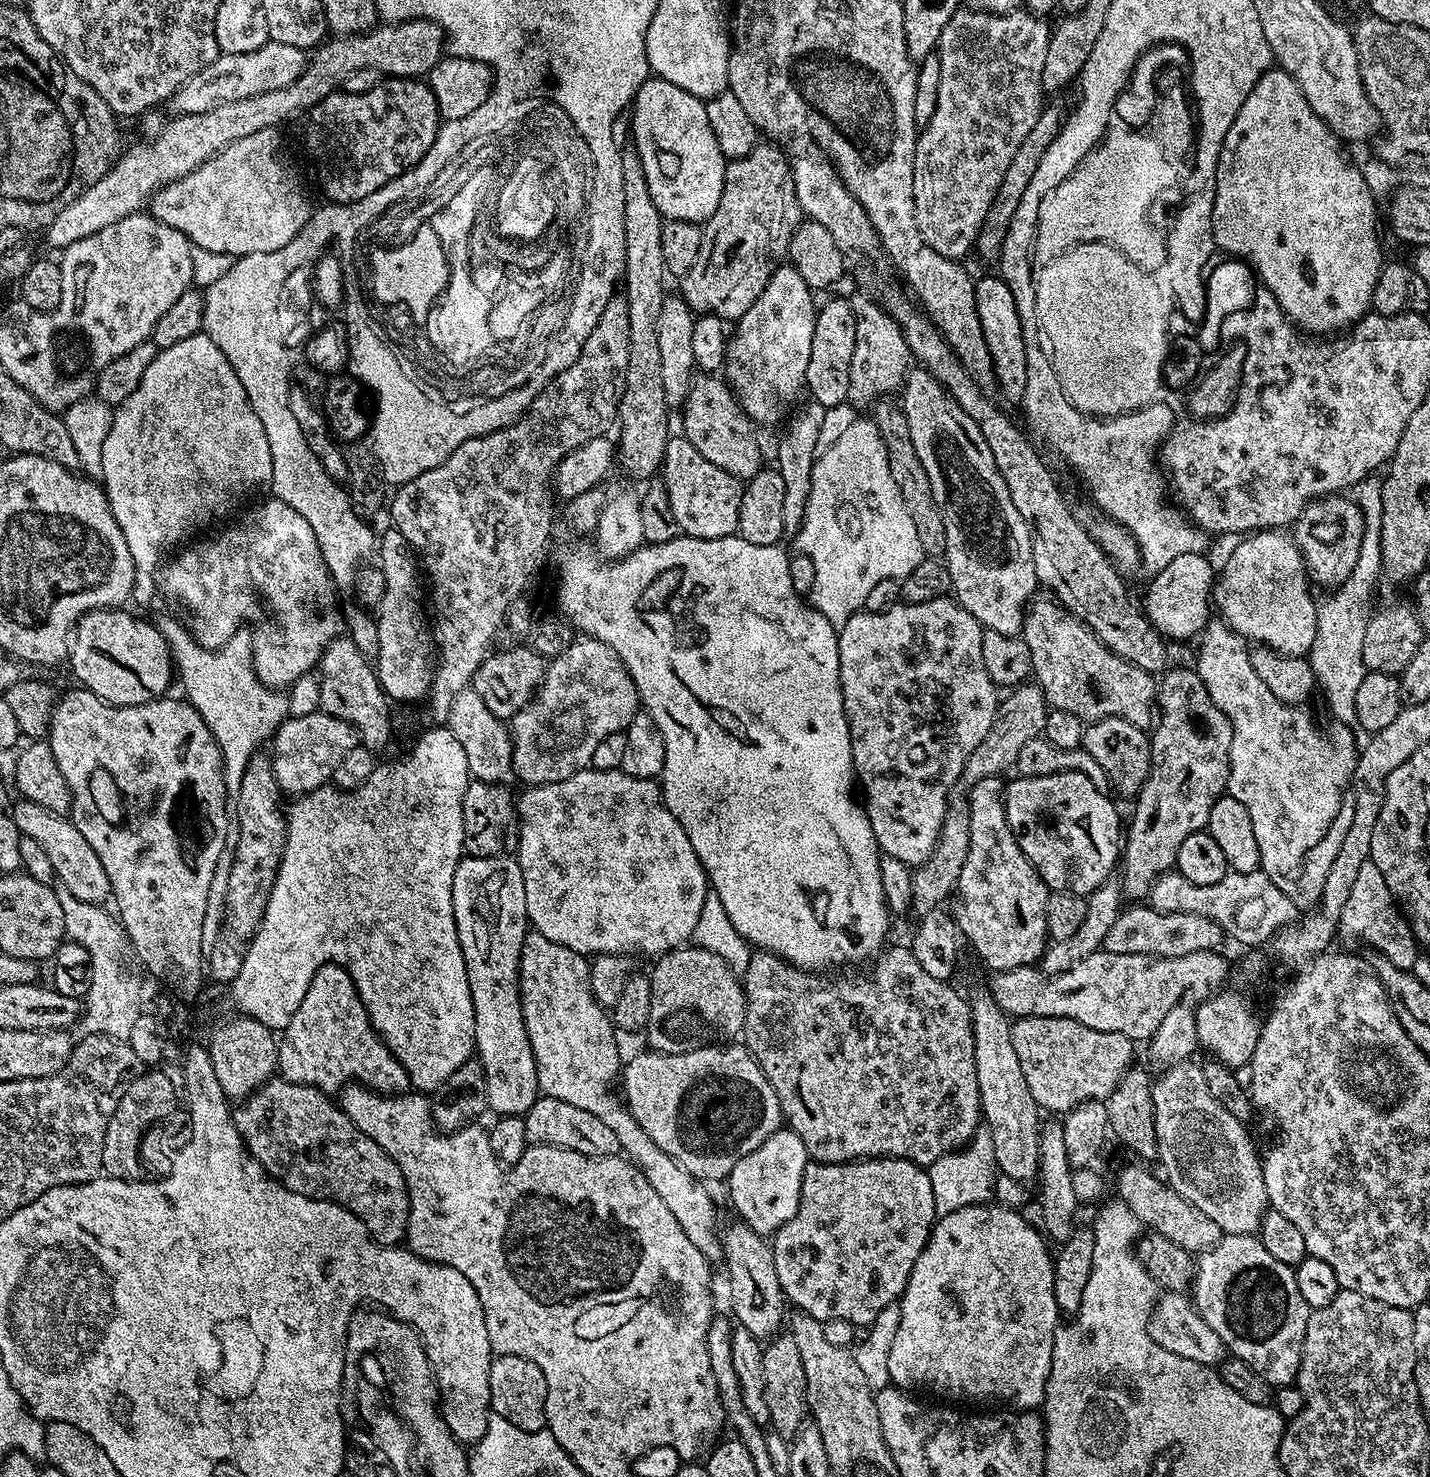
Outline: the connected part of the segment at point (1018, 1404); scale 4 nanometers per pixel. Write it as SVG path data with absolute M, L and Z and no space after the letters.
M999 1202L971 1204L962 1210L939 1217L928 1235L928 1244L922 1250L918 1262L904 1287L904 1294L898 1303L900 1321L898 1334L894 1334L894 1343L890 1346L890 1381L895 1387L905 1390L929 1388L932 1392L941 1392L944 1396L977 1396L980 1400L1005 1400L1005 1405L1016 1410L1036 1410L1043 1405L1044 1387L1050 1378L1052 1351L1057 1328L1062 1324L1062 1313L1054 1298L1053 1253L1048 1252L1045 1237L1035 1223L1027 1224L1015 1207L1005 1207Z

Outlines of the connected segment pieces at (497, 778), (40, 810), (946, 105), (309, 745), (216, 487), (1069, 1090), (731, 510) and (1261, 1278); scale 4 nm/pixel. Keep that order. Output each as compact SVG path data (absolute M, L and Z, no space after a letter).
M471 686L464 688L462 694L458 694L458 698L454 698L446 726L462 745L471 779L503 785L509 783L508 779L513 779L512 734L509 725L494 714L490 714L486 702L482 702L482 698L478 698L478 694Z
M23 798L11 805L12 821L17 833L26 838L34 838L38 846L50 857L50 866L54 866L54 877L74 898L82 898L82 902L104 904L109 899L112 887L106 878L106 870L102 870L102 862L98 862L98 854L90 850L90 842L82 838L82 834L72 824L67 815L46 810L46 806L38 806Z
M961 6L946 22L940 35L938 55L941 62L937 106L933 117L916 138L914 154L914 210L922 238L938 254L951 260L964 258L973 251L976 236L992 205L998 182L1022 138L1030 134L1045 107L1042 66L1046 66L1049 21L1027 10L1011 12L977 11Z
M319 710L304 717L286 719L272 736L270 745L272 768L280 781L281 793L288 795L289 792L289 797L295 798L325 787L334 774L334 766L342 762L349 750L358 746L358 737L351 724Z
M207 334L185 338L174 346L157 351L150 366L146 366L146 374L142 374L142 382L138 382L138 390L134 390L134 394L130 394L130 398L126 398L126 402L119 404L113 411L112 425L106 434L106 442L102 446L102 487L104 493L108 495L110 510L122 530L122 538L126 538L130 558L136 563L141 573L150 571L152 567L153 571L173 549L183 545L189 539L187 536L191 532L196 532L199 528L206 527L211 520L220 520L227 512L234 511L255 488L260 488L263 484L264 487L271 485L271 474L270 445L266 430L263 429L262 422L258 420L258 416L251 408L246 390L243 389L242 382L238 380L230 362Z
M1022 1016L1012 1025L1012 1037L1014 1051L1018 1053L1018 1062L1022 1062L1022 1074L1026 1074L1026 1086L1030 1086L1030 1094L1034 1094L1036 1107L1045 1113L1052 1112L1048 1114L1068 1113L1084 1100L1107 1101L1108 1095L1123 1078L1125 1070L1134 1064L1132 1060L1134 1042L1126 1038L1126 1034L1094 1030L1070 1018Z
M683 434L673 435L669 439L664 451L662 479L666 486L666 494L670 494L670 506L674 510L674 518L678 518L678 526L683 535L694 538L722 538L736 532L744 484L738 477L726 474L726 470L714 466L714 462L706 462L706 458L702 458L702 454L694 450L692 443Z
M1224 1234L1208 1252L1201 1252L1195 1261L1196 1273L1190 1289L1190 1299L1198 1314L1206 1320L1210 1330L1222 1338L1225 1349L1235 1359L1246 1362L1266 1382L1273 1386L1291 1385L1296 1379L1302 1358L1302 1342L1306 1338L1308 1313L1306 1298L1298 1291L1296 1269L1286 1262L1278 1262L1266 1251L1255 1236Z

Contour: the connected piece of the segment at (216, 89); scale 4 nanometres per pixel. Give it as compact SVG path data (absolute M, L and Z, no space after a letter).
M273 40L250 53L221 54L214 62L210 62L210 66L198 70L194 78L182 82L170 101L170 107L173 108L171 111L182 116L206 114L206 110L214 110L214 106L222 106L225 102L250 98L254 94L266 94L266 90L282 90L282 86L290 86L294 78L302 75L305 63L305 49Z

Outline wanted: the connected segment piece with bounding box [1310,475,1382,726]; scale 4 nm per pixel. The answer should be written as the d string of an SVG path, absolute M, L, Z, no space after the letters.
M1375 475L1365 476L1354 485L1354 499L1364 516L1364 533L1358 560L1342 590L1322 599L1316 605L1316 633L1310 649L1312 669L1319 689L1323 692L1332 711L1335 723L1340 726L1358 725L1358 714L1354 710L1354 693L1358 690L1366 671L1362 662L1362 634L1366 634L1368 616L1360 600L1367 598L1377 587L1382 576L1380 566L1380 535L1382 534L1382 490L1381 481Z

